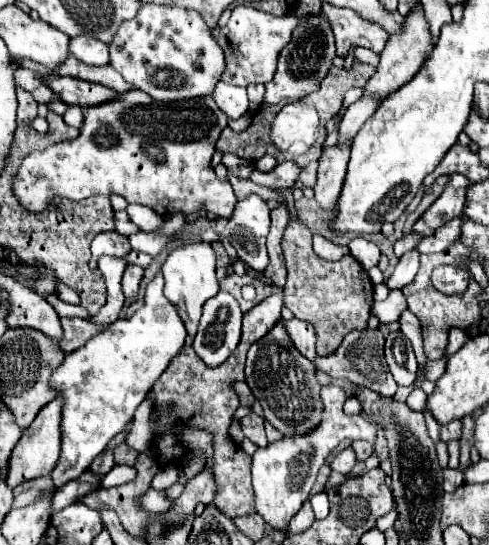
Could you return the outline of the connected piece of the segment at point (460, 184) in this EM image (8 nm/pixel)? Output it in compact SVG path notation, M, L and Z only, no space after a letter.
M452 175L450 183L446 185L444 193L430 205L430 209L416 221L414 231L428 237L432 235L440 225L448 223L452 217L462 215L464 203L466 203L466 189L470 187L470 181L462 175Z

